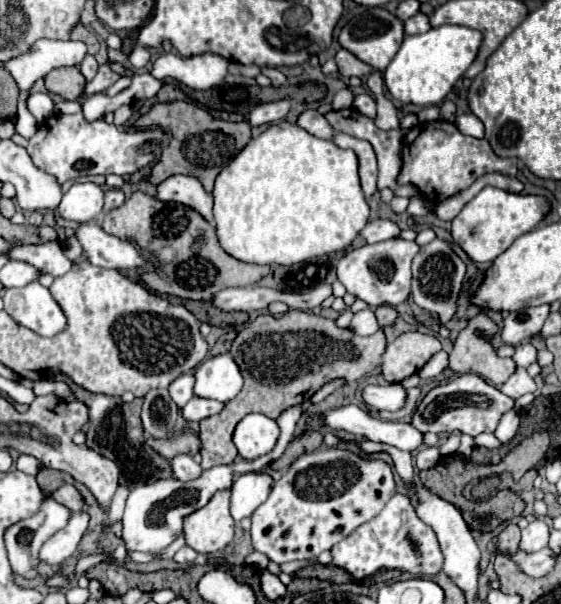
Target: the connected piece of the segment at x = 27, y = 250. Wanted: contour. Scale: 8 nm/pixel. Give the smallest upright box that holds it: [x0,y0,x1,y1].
[7,242,73,276]

